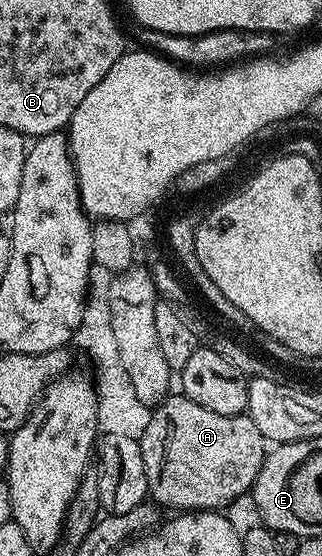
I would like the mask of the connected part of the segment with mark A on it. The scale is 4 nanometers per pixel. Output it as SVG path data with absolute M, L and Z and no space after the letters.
M181 395L167 396L166 400L151 412L150 422L148 423L147 430L144 431L140 444L142 447L142 454L144 455L144 475L146 476L146 487L149 496L153 498L159 506L165 507L165 505L167 505L168 508L174 509L170 511L225 510L225 505L232 504L237 497L242 497L245 493L247 496L247 494L253 490L254 480L268 452L268 442L266 438L260 435L256 423L252 423L252 419L246 413L241 413L240 415L216 415L216 411L208 411L208 407L200 407L200 403L192 403L192 399L188 399Z

